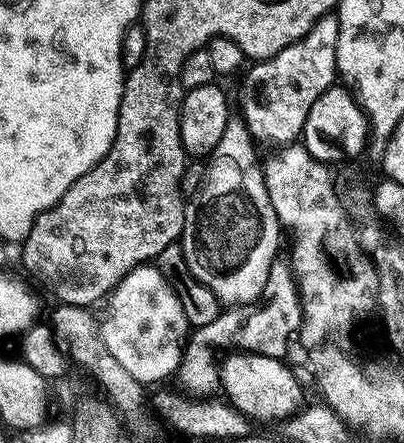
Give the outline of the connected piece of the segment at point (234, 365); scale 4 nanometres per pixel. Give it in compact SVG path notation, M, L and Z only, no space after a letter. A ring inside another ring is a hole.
M244 351L230 352L230 357L220 362L219 385L230 405L248 417L250 422L278 421L284 422L302 408L301 385L297 377L285 366L280 357L268 357L258 353Z

